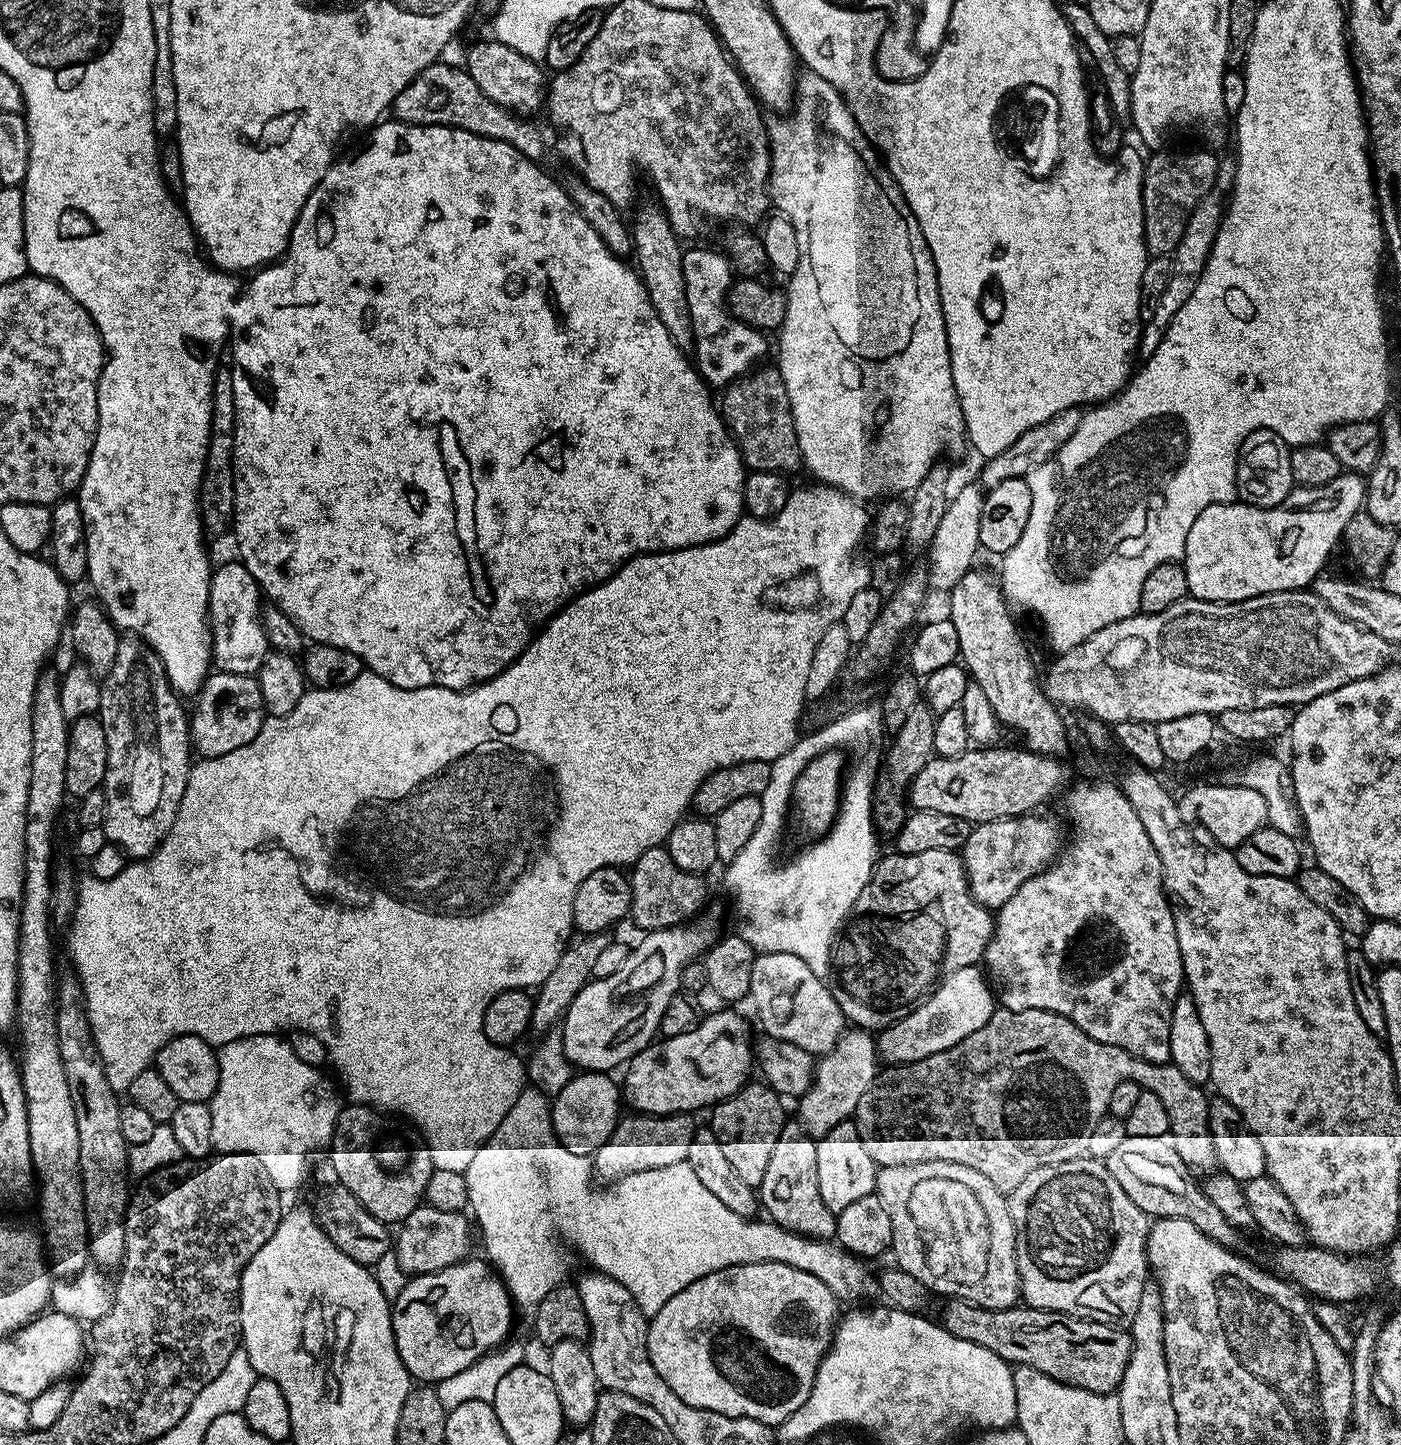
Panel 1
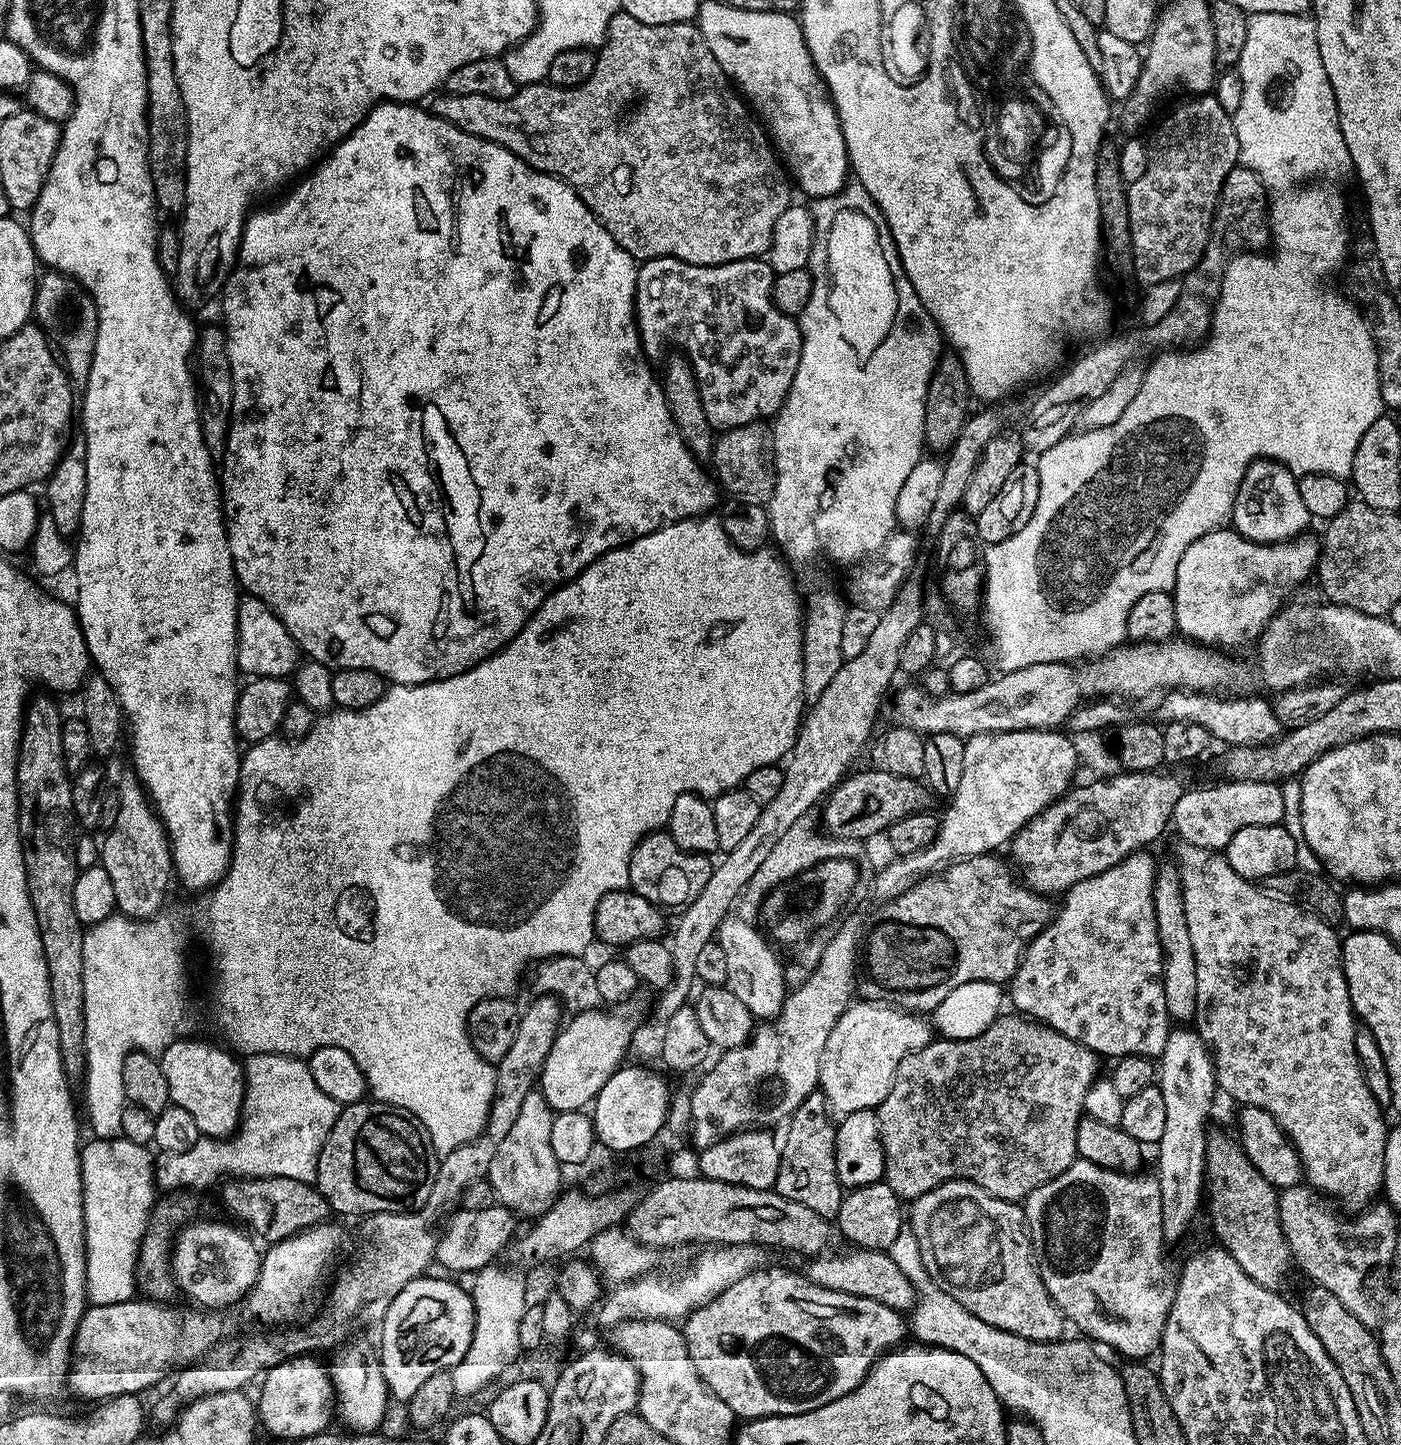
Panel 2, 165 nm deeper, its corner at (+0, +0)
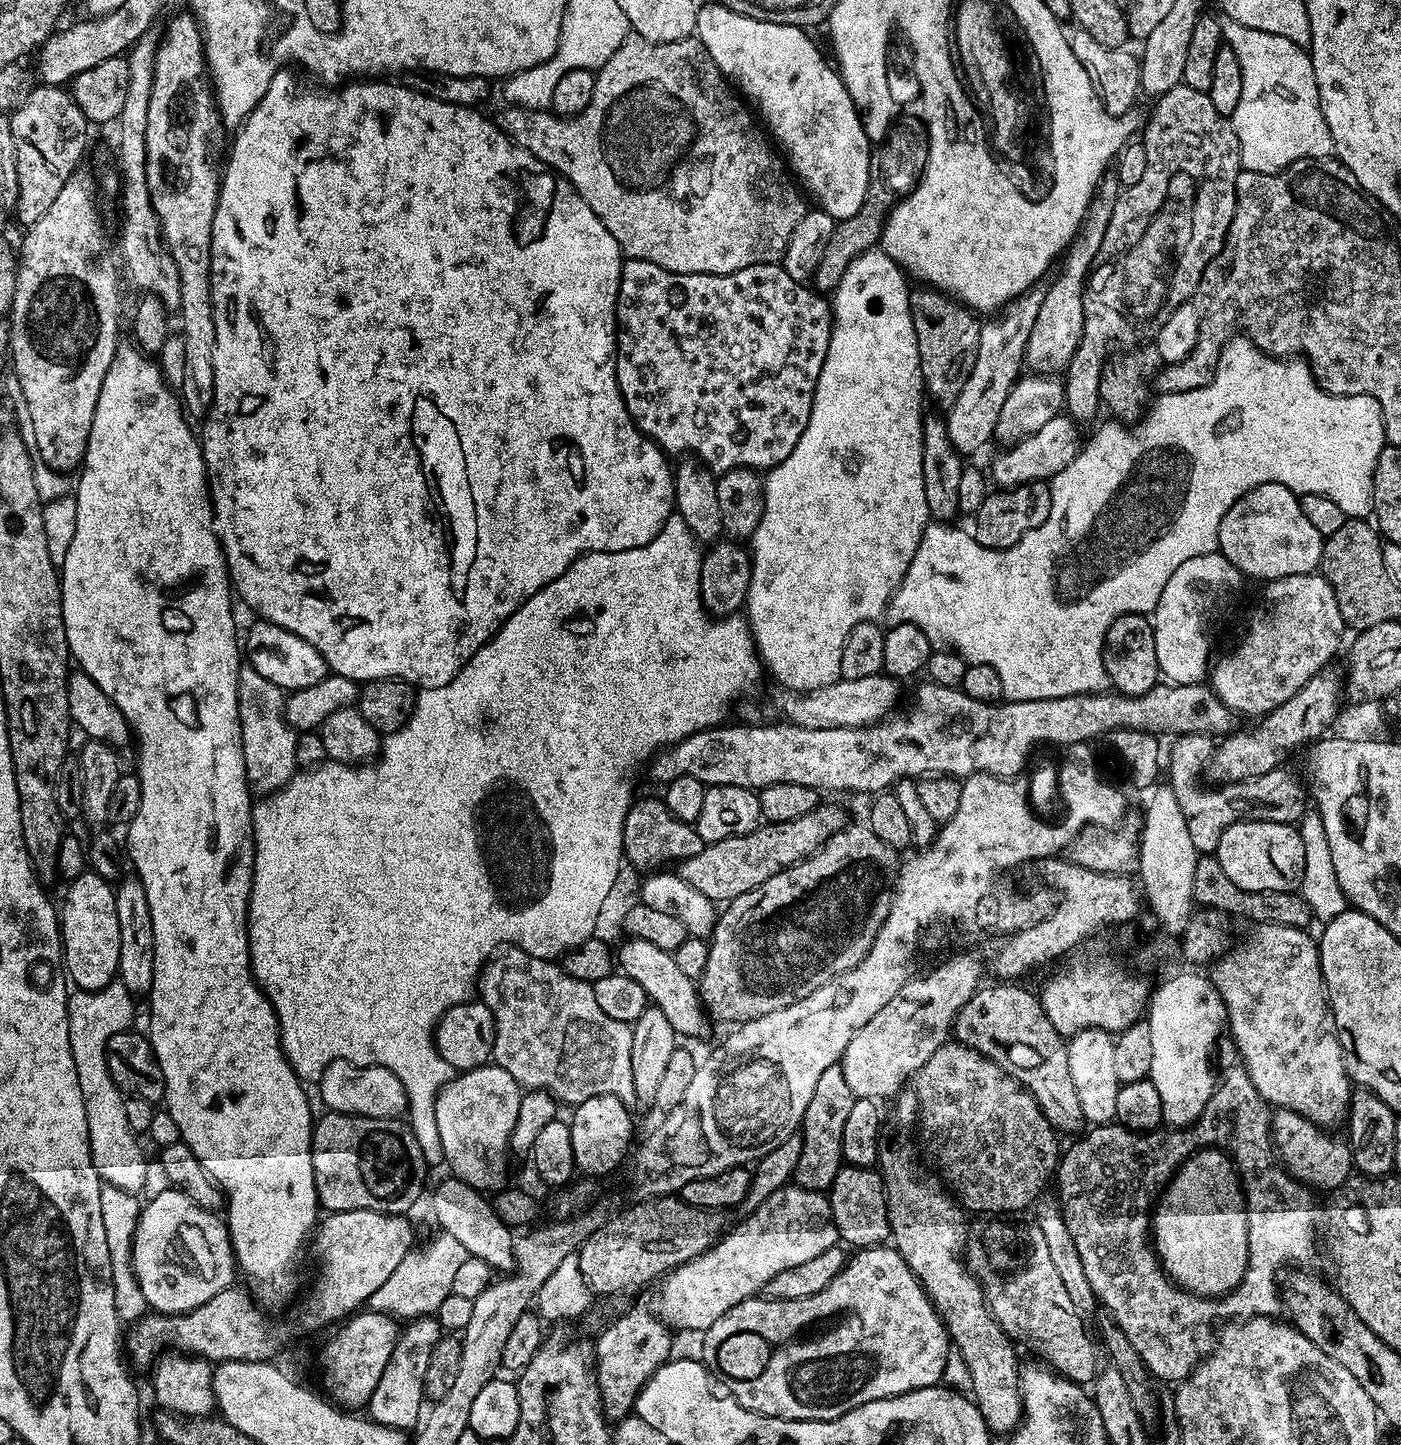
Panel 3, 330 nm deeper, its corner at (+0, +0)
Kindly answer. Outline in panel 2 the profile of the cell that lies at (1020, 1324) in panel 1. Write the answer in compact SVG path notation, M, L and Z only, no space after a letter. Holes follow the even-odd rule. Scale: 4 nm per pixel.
M848 1246L843 1250L809 1259L807 1264L808 1280L826 1290L838 1290L842 1294L870 1298L901 1314L911 1313L916 1307L916 1287L910 1282L910 1278L906 1278L906 1274L902 1274L902 1269L894 1263L894 1258L888 1256L887 1251Z

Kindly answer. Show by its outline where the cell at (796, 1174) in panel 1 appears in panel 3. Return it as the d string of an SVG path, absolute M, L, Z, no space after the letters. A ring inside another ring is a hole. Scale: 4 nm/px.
M839 1064L829 1066L820 1077L814 1094L810 1098L810 1106L806 1106L804 1121L799 1126L802 1133L802 1154L798 1157L795 1183L805 1190L827 1193L831 1188L838 1170L842 1166L842 1130L846 1126L846 1118L854 1107L857 1097L846 1083L846 1074L842 1074Z

